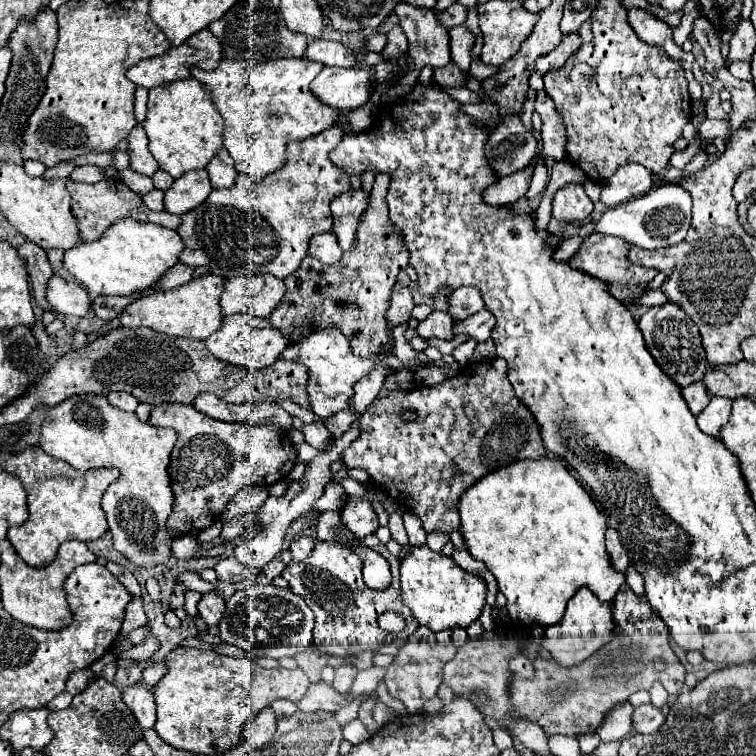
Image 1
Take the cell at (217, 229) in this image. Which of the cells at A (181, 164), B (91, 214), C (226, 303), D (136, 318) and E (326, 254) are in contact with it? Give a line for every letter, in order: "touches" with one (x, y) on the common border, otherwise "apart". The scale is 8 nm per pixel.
A: apart
B: touches (179, 224)
C: touches (255, 274)
D: touches (217, 275)
E: touches (314, 235)

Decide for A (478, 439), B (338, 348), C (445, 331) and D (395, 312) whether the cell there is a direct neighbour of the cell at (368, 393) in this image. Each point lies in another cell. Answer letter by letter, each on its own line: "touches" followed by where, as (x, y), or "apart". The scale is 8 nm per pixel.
A: touches (367, 408)
B: touches (362, 377)
C: apart
D: apart

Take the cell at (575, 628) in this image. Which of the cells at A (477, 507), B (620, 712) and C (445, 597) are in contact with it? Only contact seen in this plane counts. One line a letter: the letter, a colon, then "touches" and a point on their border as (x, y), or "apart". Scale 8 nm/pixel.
A: touches (573, 596)
B: apart
C: apart

